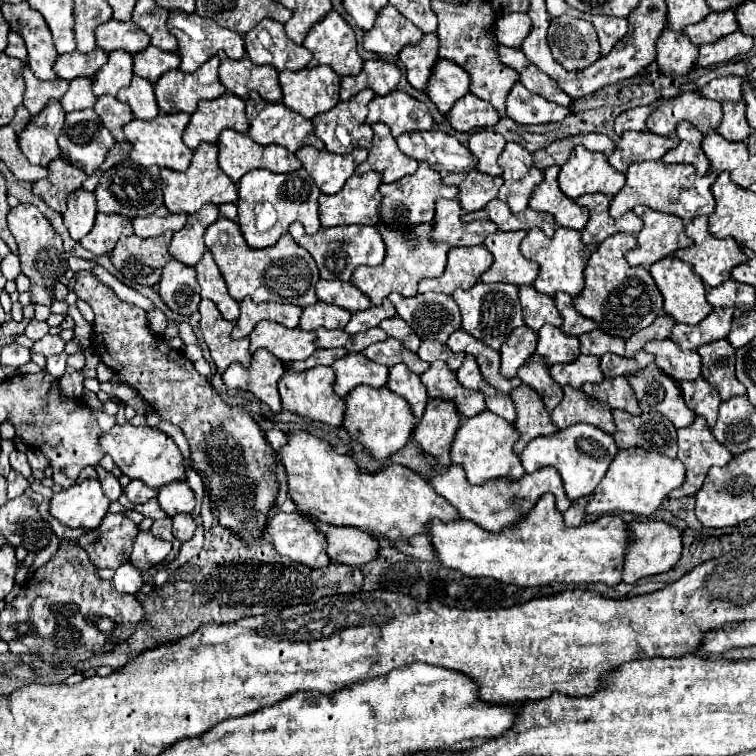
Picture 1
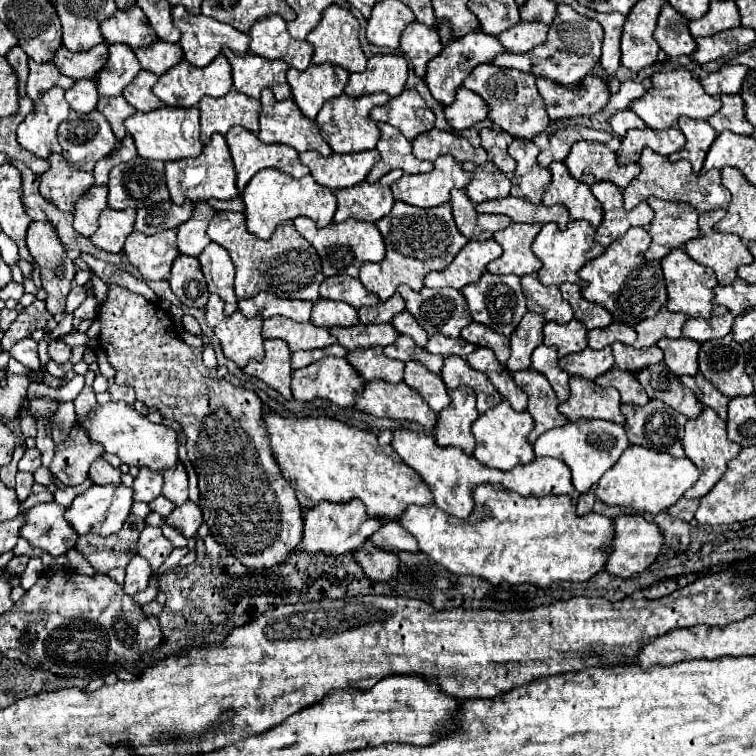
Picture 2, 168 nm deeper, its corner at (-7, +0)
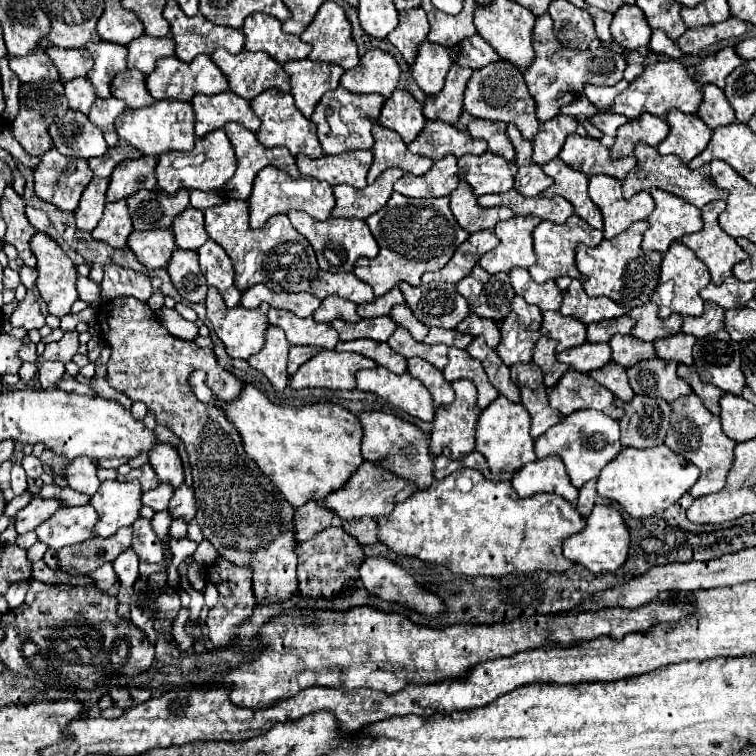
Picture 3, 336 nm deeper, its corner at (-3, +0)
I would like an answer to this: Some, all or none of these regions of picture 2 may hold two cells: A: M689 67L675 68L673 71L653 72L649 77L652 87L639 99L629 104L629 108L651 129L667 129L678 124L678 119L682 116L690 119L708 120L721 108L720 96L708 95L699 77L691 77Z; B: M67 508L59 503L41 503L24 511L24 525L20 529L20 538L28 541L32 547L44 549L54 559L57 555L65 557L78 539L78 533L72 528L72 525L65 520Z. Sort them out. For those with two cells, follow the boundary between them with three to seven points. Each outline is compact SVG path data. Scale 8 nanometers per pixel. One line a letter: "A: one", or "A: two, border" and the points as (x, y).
A: one
B: one

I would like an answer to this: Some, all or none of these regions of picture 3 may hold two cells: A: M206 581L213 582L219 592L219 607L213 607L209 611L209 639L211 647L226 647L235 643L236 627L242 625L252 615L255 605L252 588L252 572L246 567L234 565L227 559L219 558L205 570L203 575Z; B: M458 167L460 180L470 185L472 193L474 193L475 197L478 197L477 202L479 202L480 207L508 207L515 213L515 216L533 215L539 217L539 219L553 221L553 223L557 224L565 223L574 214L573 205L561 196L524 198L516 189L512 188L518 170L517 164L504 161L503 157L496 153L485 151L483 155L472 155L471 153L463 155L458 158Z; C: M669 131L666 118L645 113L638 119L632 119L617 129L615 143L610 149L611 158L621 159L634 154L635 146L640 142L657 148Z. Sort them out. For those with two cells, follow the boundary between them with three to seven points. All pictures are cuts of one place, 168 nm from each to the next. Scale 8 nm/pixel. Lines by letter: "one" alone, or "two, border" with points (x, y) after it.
A: one
B: two, border (512, 188), (504, 192), (482, 194), (478, 197)
C: one

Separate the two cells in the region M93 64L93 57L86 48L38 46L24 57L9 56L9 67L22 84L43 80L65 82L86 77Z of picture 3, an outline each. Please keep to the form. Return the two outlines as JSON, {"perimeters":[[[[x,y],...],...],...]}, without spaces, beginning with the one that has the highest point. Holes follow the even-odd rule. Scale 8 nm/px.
{"perimeters":[[[[38,46],[34,52],[24,57],[9,56],[9,67],[11,71],[16,73],[19,82],[22,84],[43,80],[62,82],[61,74],[52,64],[42,46]]],[[[46,47],[45,53],[61,74],[62,82],[86,77],[93,68],[93,57],[86,48],[61,49]]]]}

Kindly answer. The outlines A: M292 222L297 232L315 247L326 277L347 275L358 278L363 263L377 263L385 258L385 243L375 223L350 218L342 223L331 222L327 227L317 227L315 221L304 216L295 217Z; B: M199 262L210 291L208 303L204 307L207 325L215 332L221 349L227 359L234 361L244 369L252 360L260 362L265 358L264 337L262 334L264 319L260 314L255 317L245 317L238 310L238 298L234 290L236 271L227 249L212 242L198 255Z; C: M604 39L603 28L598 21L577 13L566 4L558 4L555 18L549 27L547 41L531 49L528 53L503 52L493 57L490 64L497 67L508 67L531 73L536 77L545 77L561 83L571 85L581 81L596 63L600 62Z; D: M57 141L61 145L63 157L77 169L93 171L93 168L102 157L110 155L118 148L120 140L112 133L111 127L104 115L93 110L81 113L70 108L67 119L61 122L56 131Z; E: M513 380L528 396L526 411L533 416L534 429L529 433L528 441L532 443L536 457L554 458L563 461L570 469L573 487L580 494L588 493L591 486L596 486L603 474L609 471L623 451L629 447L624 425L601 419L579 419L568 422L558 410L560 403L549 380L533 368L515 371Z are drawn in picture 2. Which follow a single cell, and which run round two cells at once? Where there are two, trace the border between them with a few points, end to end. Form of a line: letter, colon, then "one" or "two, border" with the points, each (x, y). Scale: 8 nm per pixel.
A: one
B: two, border (210, 294), (215, 293), (223, 301), (223, 311), (225, 313), (230, 314), (238, 310)
C: one
D: one
E: two, border (568, 422), (545, 431), (534, 444)

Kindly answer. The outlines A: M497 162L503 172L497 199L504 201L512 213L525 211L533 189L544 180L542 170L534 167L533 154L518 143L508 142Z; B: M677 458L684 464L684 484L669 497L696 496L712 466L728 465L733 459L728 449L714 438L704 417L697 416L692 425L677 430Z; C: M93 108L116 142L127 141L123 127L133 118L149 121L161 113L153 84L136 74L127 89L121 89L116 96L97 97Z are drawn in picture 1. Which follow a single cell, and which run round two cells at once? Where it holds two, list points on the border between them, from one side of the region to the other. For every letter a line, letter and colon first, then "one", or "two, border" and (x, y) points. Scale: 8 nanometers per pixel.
A: one
B: one
C: two, border (114, 96), (129, 107), (133, 117)

